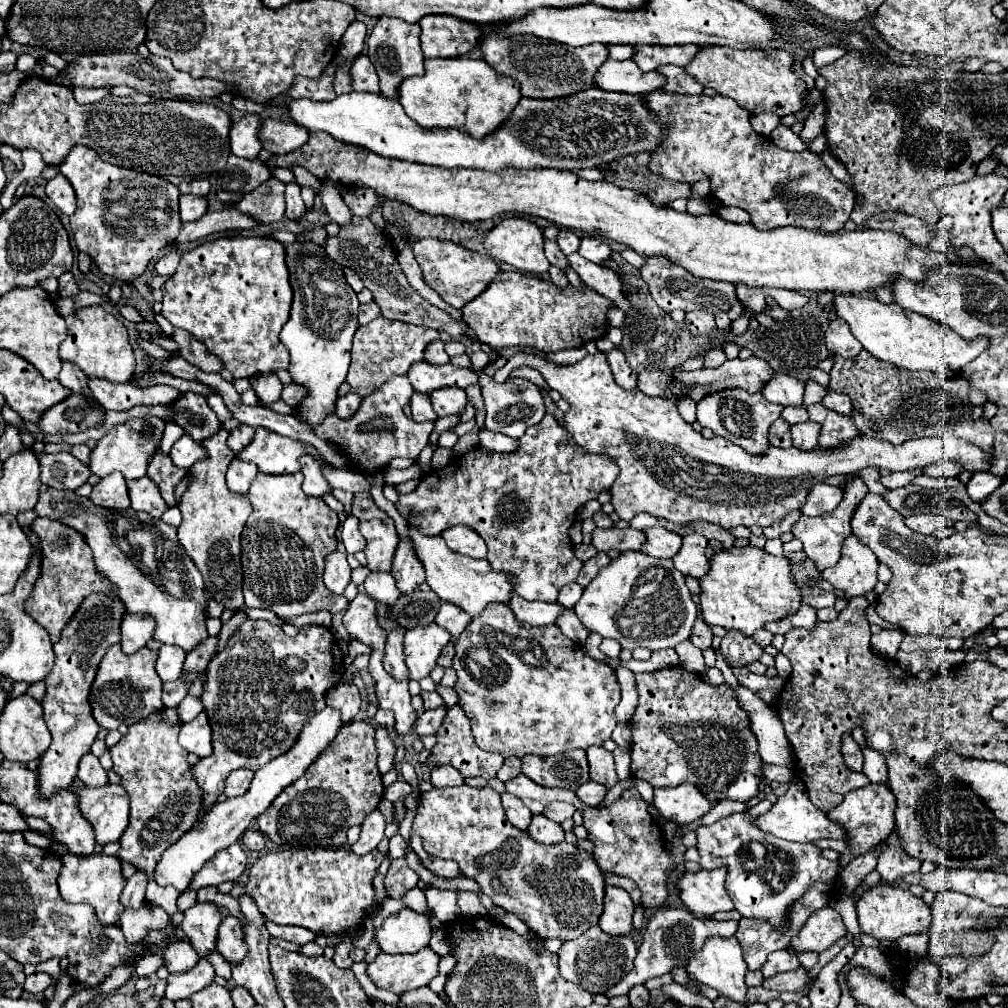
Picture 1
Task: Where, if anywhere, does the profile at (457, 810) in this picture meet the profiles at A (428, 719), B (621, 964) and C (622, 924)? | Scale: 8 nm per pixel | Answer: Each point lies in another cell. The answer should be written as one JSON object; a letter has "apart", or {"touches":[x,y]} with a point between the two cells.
{"A":"apart","B":{"touches":[581,933]},"C":{"touches":[603,905]}}

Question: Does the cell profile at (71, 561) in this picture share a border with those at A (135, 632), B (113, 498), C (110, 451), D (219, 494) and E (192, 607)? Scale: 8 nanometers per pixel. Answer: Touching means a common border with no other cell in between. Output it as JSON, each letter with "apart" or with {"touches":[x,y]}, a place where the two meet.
{"A":"apart","B":"apart","C":"apart","D":"apart","E":{"touches":[86,543]}}

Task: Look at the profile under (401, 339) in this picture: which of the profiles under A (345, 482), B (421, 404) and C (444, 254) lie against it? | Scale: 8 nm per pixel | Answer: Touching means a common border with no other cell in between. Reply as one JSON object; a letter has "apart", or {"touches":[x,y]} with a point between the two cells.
{"A":"apart","B":"apart","C":"apart"}

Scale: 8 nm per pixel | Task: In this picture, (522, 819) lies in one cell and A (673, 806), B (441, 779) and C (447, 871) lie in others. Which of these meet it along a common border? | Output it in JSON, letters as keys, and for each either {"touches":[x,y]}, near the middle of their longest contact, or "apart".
{"A":"apart","B":"apart","C":"apart"}

